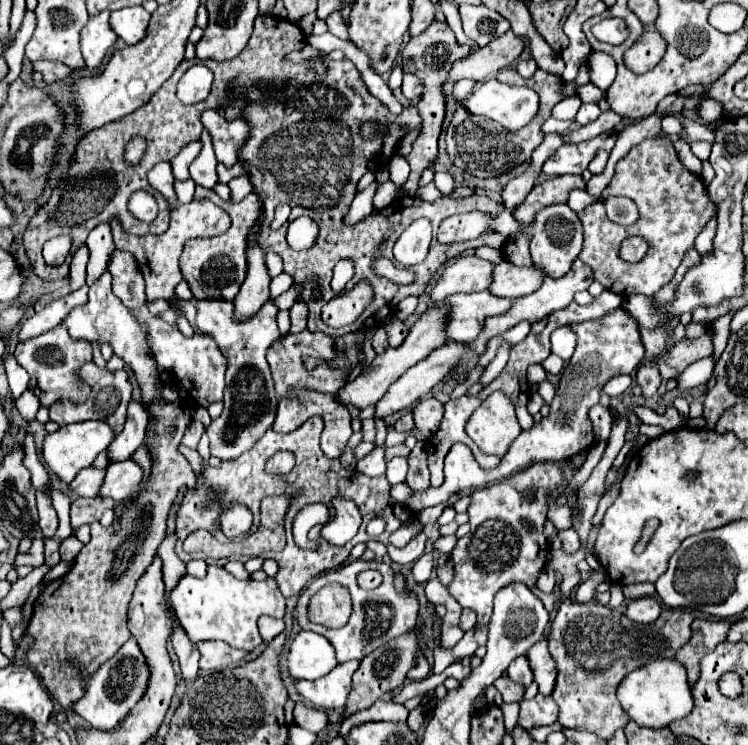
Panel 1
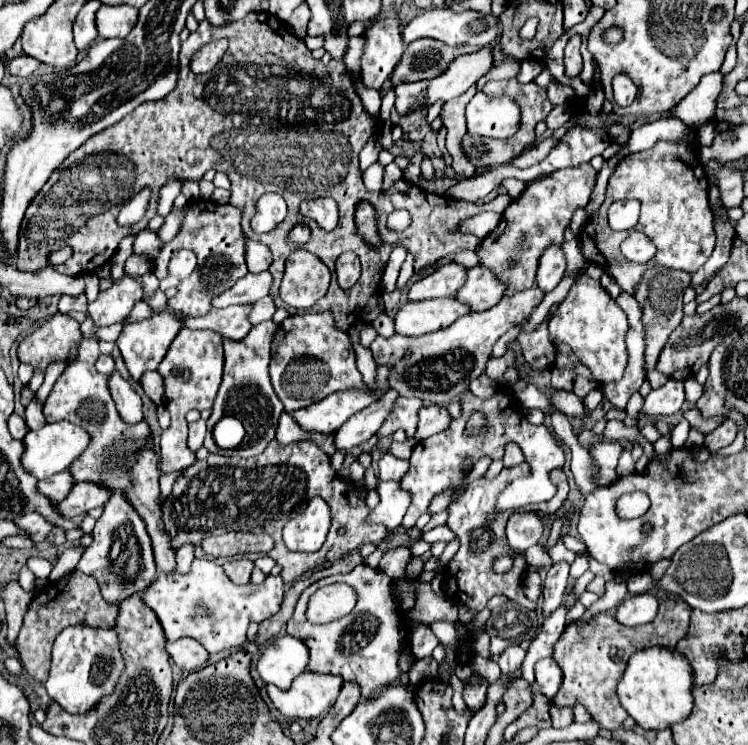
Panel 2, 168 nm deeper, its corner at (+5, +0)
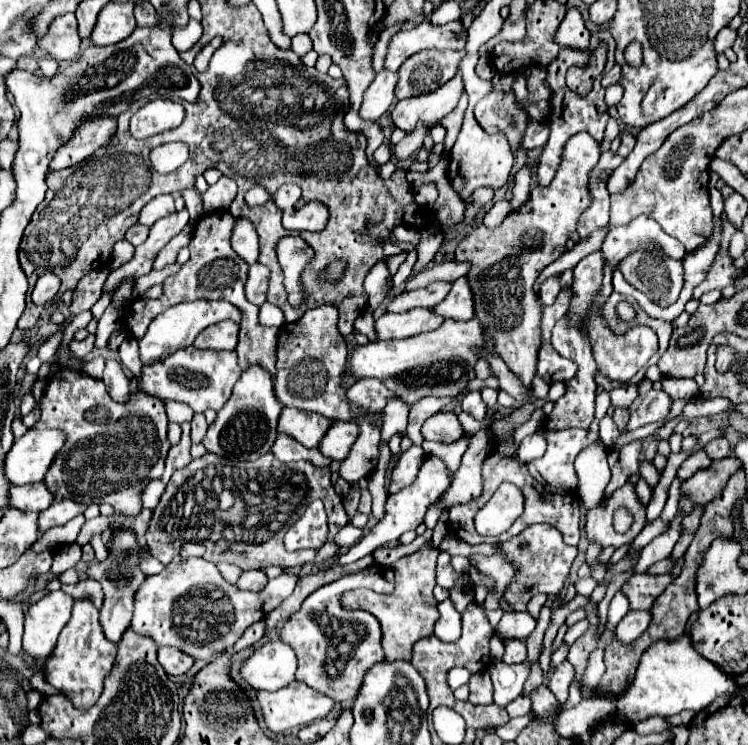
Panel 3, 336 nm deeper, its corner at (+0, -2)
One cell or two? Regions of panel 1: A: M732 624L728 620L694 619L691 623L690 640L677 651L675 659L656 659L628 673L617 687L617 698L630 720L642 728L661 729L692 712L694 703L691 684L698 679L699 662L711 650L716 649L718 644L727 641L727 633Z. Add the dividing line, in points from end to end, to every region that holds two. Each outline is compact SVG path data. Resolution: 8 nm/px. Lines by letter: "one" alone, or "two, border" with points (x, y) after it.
A: two, border (674, 659), (685, 668), (686, 679), (690, 684)

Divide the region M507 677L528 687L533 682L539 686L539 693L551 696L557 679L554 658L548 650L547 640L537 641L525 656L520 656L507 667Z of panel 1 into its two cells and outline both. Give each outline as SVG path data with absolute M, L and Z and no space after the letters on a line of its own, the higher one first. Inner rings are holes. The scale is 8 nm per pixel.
M547 640L537 641L525 657L528 658L529 667L533 671L533 682L539 686L539 693L551 696L556 684L557 669L548 650Z
M520 656L507 667L507 677L512 681L528 687L533 683L533 671L529 667L528 658Z

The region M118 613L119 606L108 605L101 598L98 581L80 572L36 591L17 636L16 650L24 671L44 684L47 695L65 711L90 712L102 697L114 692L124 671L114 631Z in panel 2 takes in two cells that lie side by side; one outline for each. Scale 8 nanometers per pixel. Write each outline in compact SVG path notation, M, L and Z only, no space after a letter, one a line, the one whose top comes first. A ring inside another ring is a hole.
M72 572L59 581L48 582L43 589L36 591L17 636L16 650L24 671L35 681L45 684L52 661L54 641L65 627L85 623L91 627L111 629L115 626L118 613L119 606L108 605L101 598L98 581L94 577Z
M85 623L68 625L54 641L45 691L53 702L69 713L90 712L102 697L114 692L122 671L124 662L114 628L101 629Z

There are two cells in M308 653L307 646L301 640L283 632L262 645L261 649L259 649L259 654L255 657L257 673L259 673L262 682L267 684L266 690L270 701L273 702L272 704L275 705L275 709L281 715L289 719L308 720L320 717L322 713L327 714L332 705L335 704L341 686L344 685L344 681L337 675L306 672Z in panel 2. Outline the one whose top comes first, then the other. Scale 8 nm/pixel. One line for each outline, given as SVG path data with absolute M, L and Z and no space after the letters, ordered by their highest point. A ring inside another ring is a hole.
M285 632L280 633L259 649L255 657L257 673L263 683L289 690L295 677L306 672L308 653L301 640Z
M305 672L301 673L291 682L289 690L282 690L279 687L267 684L267 695L275 709L289 719L313 719L320 715L327 714L332 705L335 704L344 681L337 675L319 674Z

